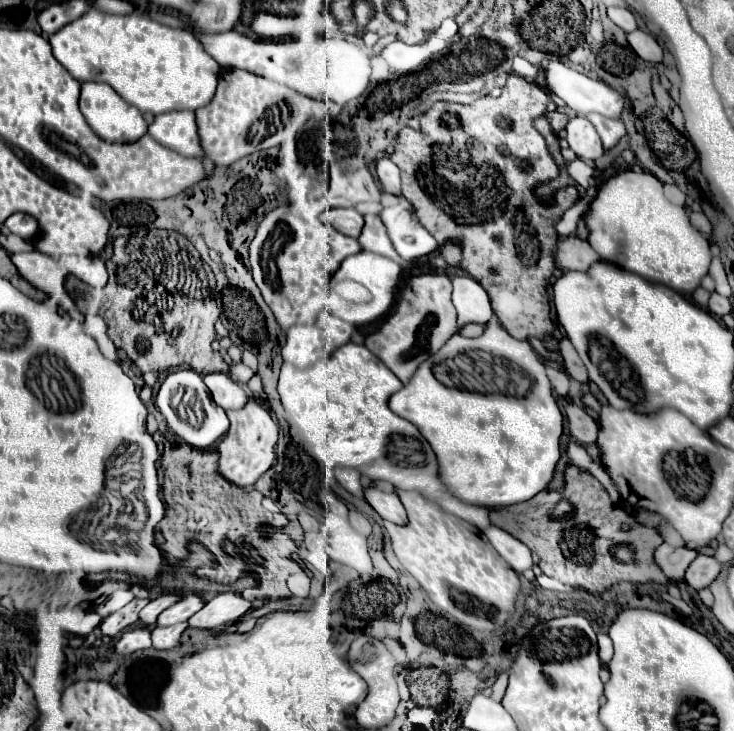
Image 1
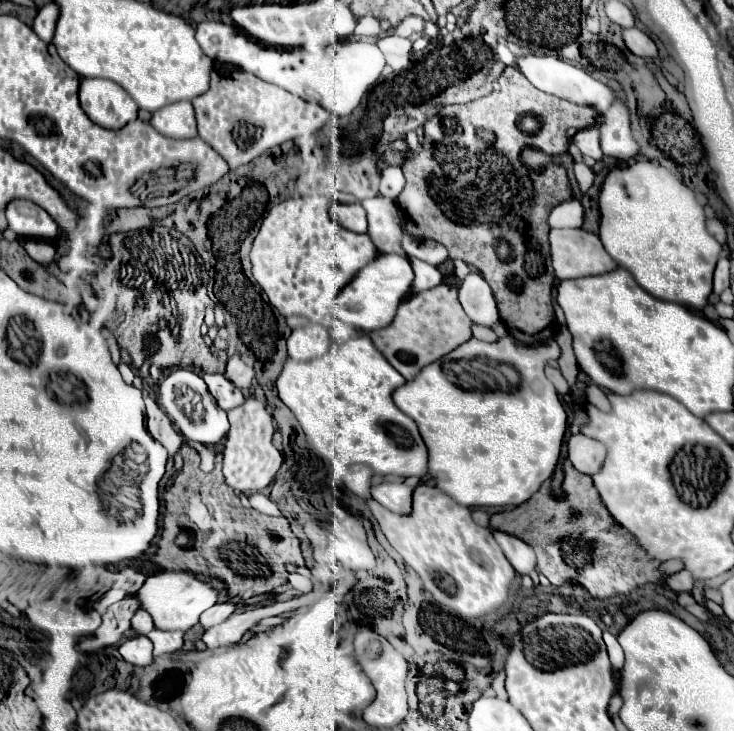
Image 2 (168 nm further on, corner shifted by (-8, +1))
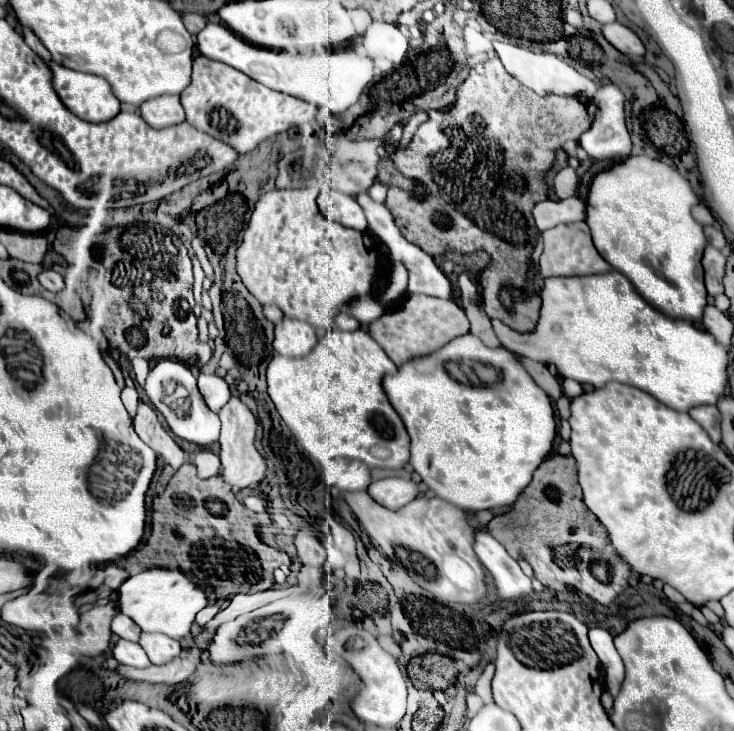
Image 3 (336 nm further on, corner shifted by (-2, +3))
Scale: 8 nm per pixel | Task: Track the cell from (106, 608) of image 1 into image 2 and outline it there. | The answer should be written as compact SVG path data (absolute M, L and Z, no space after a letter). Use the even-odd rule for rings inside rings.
M109 590L109 592L99 600L99 602L95 602L95 610L97 610L99 614L105 614L105 610L107 610L111 604L123 600L125 596L127 596L125 590Z

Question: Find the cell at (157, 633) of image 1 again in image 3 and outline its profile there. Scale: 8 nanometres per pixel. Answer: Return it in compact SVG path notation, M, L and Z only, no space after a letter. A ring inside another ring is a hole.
M141 634L141 648L147 652L151 664L167 664L181 654L181 644L163 634Z

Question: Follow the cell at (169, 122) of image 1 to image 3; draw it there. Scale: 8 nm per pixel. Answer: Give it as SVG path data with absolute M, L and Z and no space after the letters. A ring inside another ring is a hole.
M169 94L145 100L141 104L141 116L153 128L167 128L185 120L179 96L169 96Z

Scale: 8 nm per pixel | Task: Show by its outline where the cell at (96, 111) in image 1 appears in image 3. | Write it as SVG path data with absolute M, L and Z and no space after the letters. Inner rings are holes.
M29 28L23 32L23 38L25 38L27 46L29 46L39 58L43 58L43 60L47 62L47 66L51 68L51 76L53 76L53 78L51 78L51 84L53 84L57 96L61 98L61 102L63 102L73 114L77 114L79 118L83 118L83 120L87 120L87 122L107 122L107 120L111 120L115 114L119 114L119 106L121 106L121 104L119 104L119 100L113 96L109 84L107 84L101 76L77 72L77 70L71 70L71 68L65 68L65 66L53 62L53 60L51 60L51 54L43 48L43 44L39 44L39 38L37 38Z

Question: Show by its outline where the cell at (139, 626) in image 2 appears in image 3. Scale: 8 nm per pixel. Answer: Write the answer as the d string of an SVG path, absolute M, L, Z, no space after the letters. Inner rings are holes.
M117 614L117 616L113 618L111 630L113 630L113 634L117 634L119 638L129 640L129 642L137 642L137 640L139 640L139 634L141 634L139 626L137 626L135 622L131 622L131 620L129 620L127 616L123 616L123 614Z

